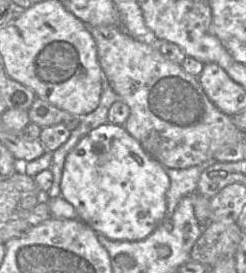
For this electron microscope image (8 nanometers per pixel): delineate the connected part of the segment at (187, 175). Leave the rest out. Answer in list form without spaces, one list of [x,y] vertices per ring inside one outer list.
[[[211,158],[199,165],[186,169],[172,169],[164,167],[170,179],[170,187],[166,193],[167,211],[161,224],[171,221],[174,211],[182,198],[197,191],[198,182],[202,172],[217,161]]]

